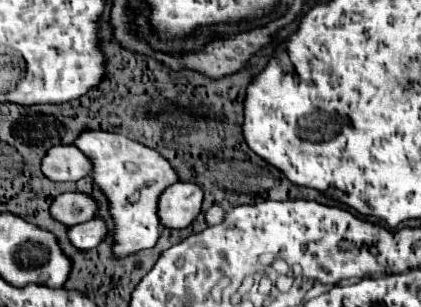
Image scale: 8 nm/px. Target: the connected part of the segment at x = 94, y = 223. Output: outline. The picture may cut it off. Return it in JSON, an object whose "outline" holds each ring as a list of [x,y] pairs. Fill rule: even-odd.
{"outline":[[[92,218],[88,222],[72,226],[68,234],[70,234],[70,242],[76,248],[90,250],[106,240],[106,236],[110,234],[110,226],[102,218]]]}

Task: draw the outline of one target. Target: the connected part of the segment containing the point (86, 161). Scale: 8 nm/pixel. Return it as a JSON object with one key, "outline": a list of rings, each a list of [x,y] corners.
{"outline":[[[74,144],[52,146],[42,160],[42,172],[54,182],[80,180],[90,176],[92,166],[94,164],[90,164],[90,158],[86,158]]]}

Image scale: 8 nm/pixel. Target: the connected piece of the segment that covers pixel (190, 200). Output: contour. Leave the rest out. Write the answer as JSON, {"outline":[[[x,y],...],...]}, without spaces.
{"outline":[[[176,182],[160,196],[160,222],[168,228],[186,228],[202,212],[204,190],[198,184]]]}

